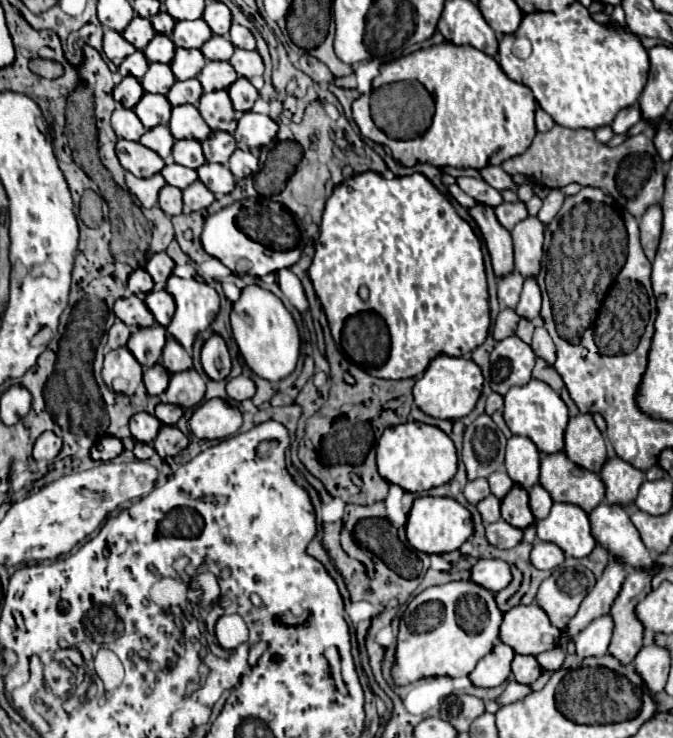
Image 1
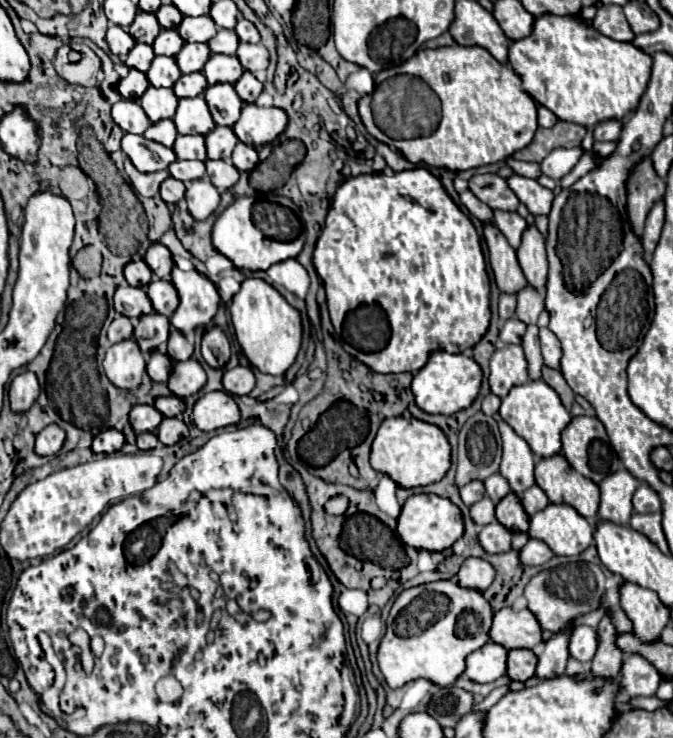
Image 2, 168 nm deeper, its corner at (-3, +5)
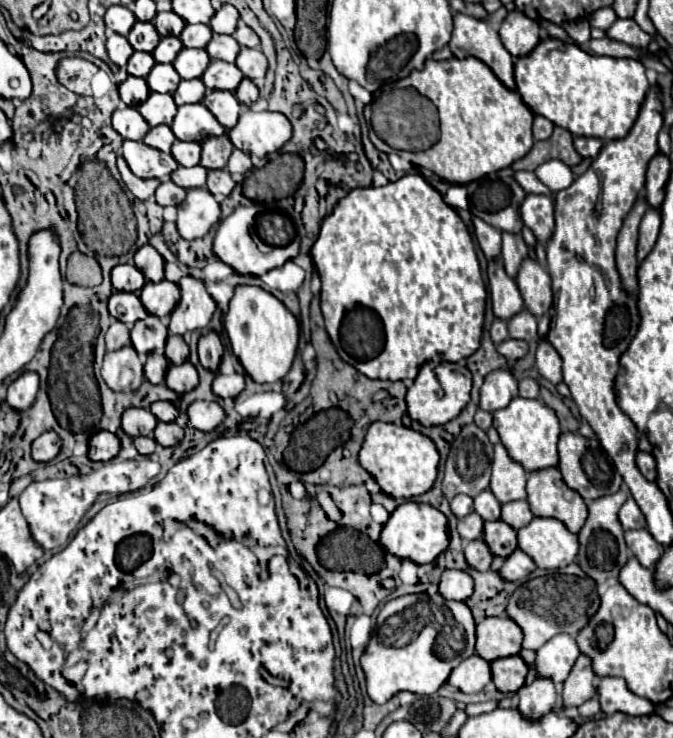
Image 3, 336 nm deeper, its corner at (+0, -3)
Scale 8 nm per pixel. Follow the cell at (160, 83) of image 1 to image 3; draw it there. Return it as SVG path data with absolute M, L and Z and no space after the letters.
M155 64L145 80L153 92L161 92L161 94L173 94L177 84L181 82L173 64Z

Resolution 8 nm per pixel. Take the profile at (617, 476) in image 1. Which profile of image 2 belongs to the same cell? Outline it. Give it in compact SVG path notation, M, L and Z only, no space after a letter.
M618 470L618 474L610 474L606 482L600 482L598 520L628 526L632 514L632 494L638 484L640 482L628 470Z

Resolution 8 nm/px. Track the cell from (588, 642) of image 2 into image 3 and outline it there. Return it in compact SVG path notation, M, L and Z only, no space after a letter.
M557 634L537 650L537 676L565 682L579 658L579 644L571 634Z

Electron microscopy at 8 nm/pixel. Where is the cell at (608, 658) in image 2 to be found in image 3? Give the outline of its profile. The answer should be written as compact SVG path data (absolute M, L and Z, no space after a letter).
M581 654L581 658L577 658L577 664L573 666L569 678L565 680L563 706L571 708L571 706L583 704L589 698L595 698L597 696L595 678L597 678L597 674L591 666L591 658Z

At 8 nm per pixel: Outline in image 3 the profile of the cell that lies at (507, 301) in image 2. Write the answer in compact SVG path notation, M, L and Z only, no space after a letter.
M495 318L493 320L493 326L491 326L491 338L495 344L503 342L505 338L509 338L509 332L507 332L507 322L501 320L501 318Z

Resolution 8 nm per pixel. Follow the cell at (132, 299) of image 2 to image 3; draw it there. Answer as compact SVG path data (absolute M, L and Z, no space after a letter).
M113 292L109 298L109 314L127 326L133 326L137 320L147 318L145 306L133 292Z

